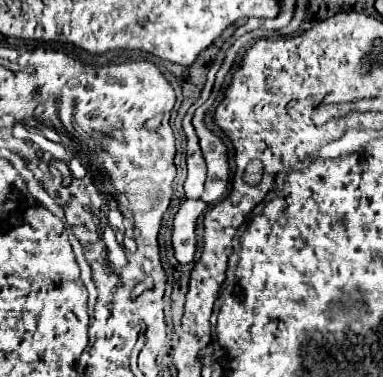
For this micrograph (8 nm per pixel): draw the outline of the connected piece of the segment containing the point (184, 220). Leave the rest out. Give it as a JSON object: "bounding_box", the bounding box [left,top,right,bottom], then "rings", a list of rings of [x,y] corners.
{"bounding_box":[173,200,207,264],"rings":[[[185,200],[175,214],[173,222],[173,248],[175,248],[175,258],[181,264],[193,262],[195,250],[197,250],[197,220],[201,212],[207,208],[203,200]]]}

